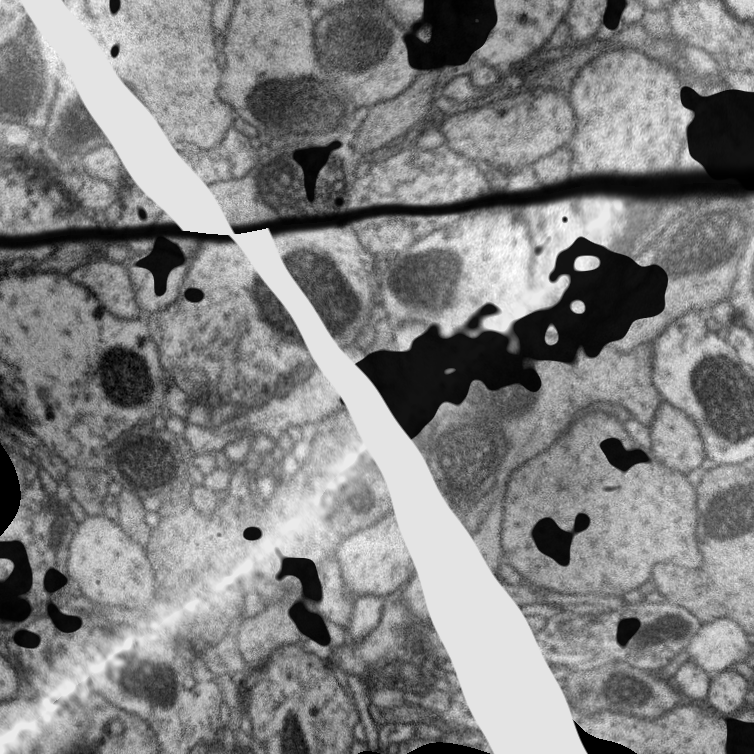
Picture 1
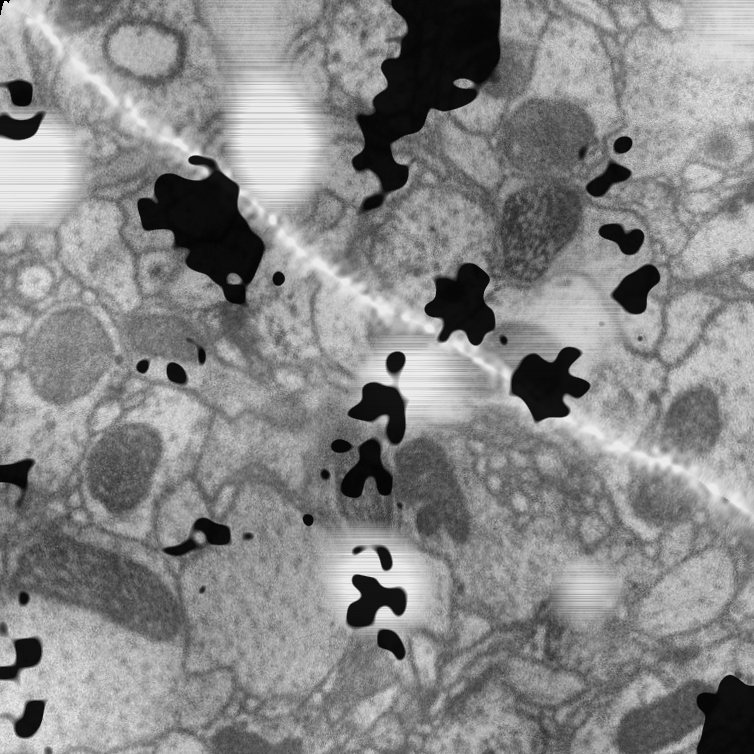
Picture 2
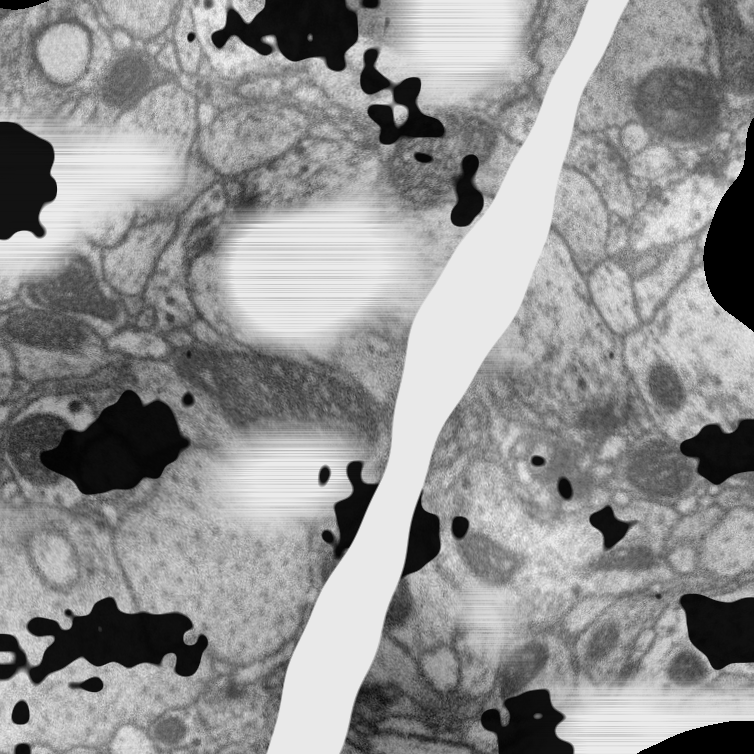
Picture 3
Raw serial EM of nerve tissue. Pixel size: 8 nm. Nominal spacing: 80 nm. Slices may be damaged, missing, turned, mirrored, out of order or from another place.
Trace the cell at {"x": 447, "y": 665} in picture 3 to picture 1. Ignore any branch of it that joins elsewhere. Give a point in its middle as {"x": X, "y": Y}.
{"x": 369, "y": 611}

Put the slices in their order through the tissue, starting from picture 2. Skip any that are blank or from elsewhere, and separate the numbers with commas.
2, 1, 3

